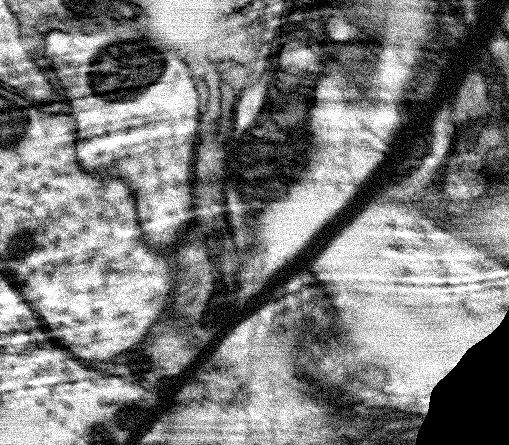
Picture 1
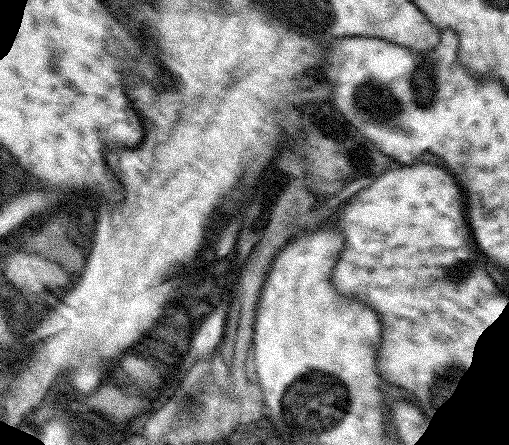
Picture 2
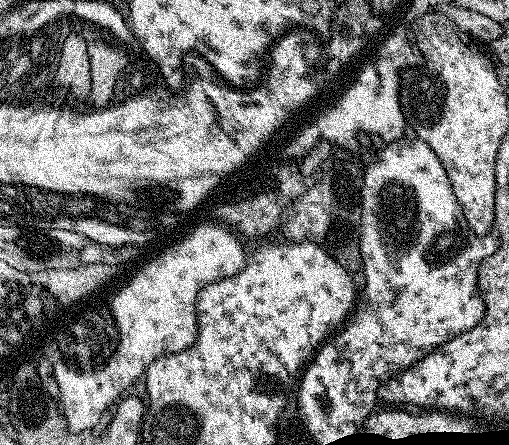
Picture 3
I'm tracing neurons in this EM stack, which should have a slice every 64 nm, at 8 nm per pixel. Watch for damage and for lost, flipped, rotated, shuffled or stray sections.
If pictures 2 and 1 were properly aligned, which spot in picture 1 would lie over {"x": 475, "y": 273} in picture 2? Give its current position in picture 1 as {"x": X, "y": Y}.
{"x": 2, "y": 247}

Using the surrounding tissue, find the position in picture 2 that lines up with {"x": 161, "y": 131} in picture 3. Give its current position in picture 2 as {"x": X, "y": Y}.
{"x": 131, "y": 231}

